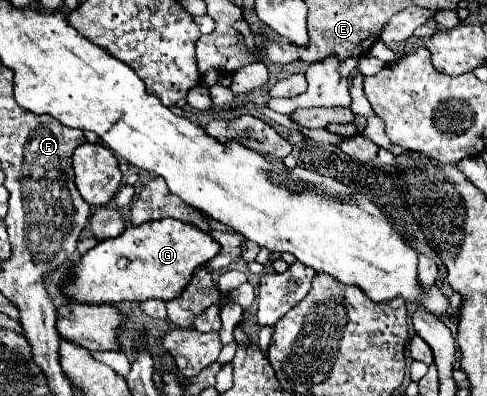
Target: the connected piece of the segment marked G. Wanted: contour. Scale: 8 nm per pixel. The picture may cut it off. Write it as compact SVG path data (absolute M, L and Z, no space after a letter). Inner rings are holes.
M160 219L142 225L128 225L124 233L114 239L100 241L74 265L72 277L64 291L68 297L84 303L176 299L194 277L194 271L216 257L218 251L220 243L192 223L178 219ZM118 255L122 255L121 262L116 262ZM131 261L132 267L128 269Z

